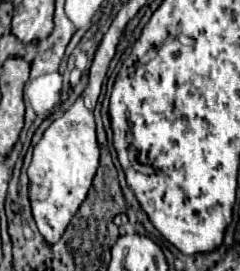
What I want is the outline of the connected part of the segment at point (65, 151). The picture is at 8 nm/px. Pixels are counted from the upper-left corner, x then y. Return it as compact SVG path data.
M78 98L62 118L54 120L40 142L34 146L32 162L28 166L30 178L30 206L32 218L44 238L46 244L56 244L64 234L68 222L76 214L78 206L88 194L92 186L92 178L98 168L100 148L96 142L96 124L92 112L84 106L82 98Z

